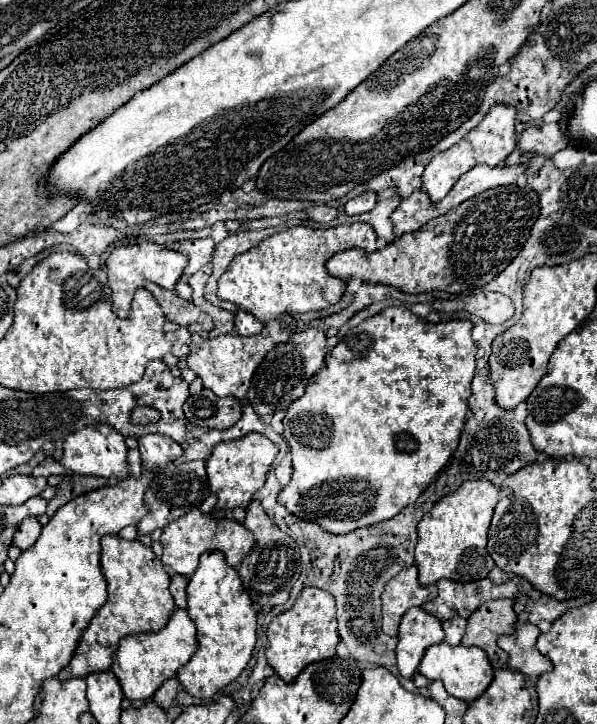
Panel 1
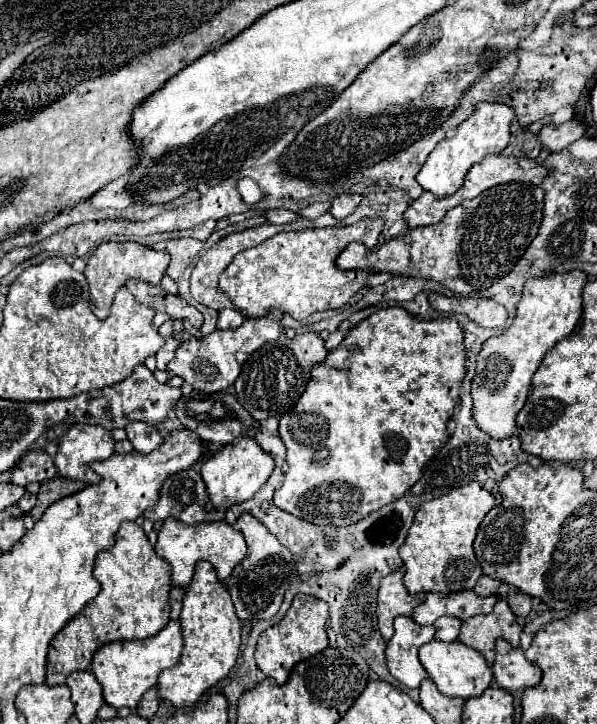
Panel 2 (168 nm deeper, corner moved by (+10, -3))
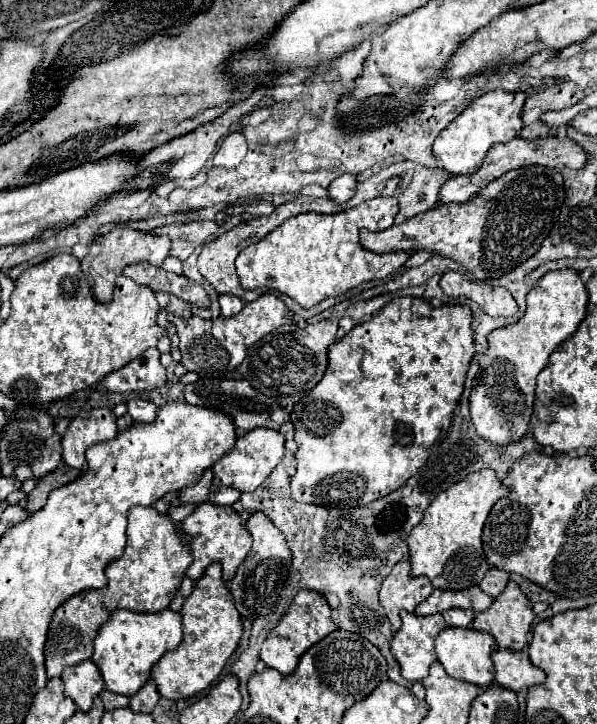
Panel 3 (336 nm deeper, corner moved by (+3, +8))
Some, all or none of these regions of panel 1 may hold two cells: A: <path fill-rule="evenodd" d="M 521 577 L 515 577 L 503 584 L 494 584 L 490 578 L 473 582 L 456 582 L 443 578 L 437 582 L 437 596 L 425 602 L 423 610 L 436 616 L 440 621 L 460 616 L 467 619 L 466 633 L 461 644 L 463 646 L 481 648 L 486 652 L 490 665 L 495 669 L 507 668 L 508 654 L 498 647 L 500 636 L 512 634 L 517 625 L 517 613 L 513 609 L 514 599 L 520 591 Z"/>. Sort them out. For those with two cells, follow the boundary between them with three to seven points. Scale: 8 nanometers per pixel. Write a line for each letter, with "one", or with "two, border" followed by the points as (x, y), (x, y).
A: two, border (513, 599), (501, 597), (488, 600), (466, 618)

